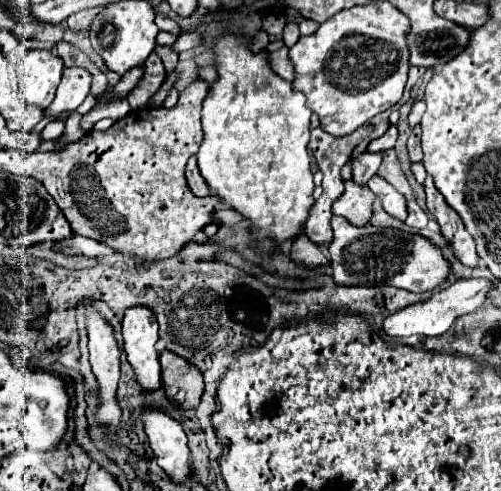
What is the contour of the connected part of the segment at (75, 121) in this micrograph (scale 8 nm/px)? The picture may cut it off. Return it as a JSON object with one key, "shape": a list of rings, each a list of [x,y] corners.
{"shape":[[[73,111],[67,119],[67,125],[65,125],[65,133],[63,133],[63,141],[59,143],[57,149],[61,149],[65,143],[73,143],[73,141],[79,141],[83,137],[83,133],[79,131],[79,121],[81,121],[81,115],[77,111]]]}

